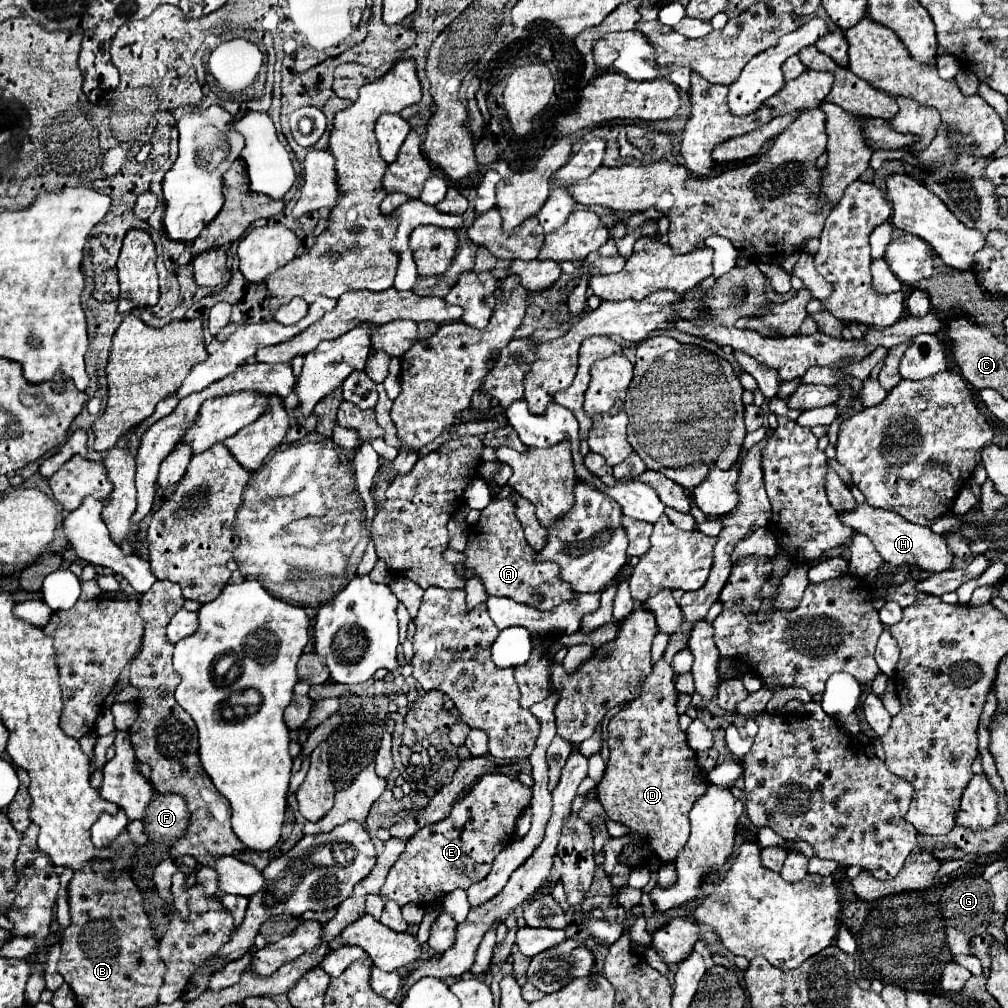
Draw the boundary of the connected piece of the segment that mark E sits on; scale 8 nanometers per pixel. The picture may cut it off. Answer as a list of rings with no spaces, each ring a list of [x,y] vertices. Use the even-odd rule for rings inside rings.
[[[488,773],[452,807],[450,817],[440,823],[426,825],[406,843],[404,853],[398,857],[382,887],[382,899],[396,901],[400,907],[406,903],[426,905],[452,893],[456,887],[468,889],[482,881],[492,867],[494,857],[514,839],[514,823],[520,813],[530,805],[532,789],[518,779],[502,773]]]

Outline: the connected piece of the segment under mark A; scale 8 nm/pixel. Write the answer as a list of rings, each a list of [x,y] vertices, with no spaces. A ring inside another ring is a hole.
[[[510,499],[490,501],[490,505],[482,509],[480,521],[470,529],[480,529],[480,531],[472,533],[468,539],[464,551],[468,555],[466,567],[474,569],[474,573],[482,577],[482,583],[490,595],[510,597],[538,611],[550,611],[556,605],[574,599],[576,591],[570,589],[570,585],[566,585],[566,581],[560,579],[558,565],[536,561],[536,551],[530,549],[528,541],[524,539],[522,525],[516,519],[514,501]],[[534,593],[538,593],[540,597],[534,597]]]

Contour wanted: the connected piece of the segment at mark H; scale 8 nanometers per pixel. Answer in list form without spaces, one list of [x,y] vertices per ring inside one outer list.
[[[862,503],[854,511],[842,513],[840,519],[844,525],[850,525],[854,531],[868,535],[872,539],[874,547],[878,549],[878,553],[884,557],[884,561],[888,561],[894,567],[914,565],[920,571],[930,571],[930,573],[942,573],[952,567],[954,553],[948,549],[944,535],[934,533],[930,527],[908,523],[894,511],[876,509],[876,507],[870,507],[868,503]]]

